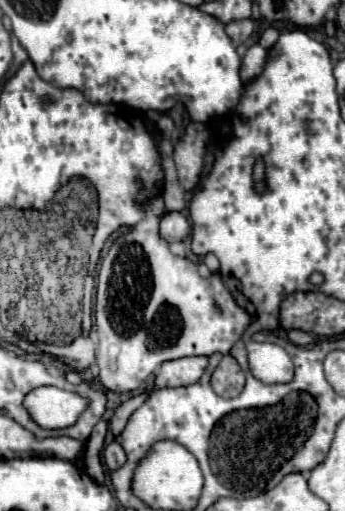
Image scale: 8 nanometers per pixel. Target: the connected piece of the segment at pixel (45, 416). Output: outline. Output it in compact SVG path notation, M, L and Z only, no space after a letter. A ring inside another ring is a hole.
M45 385L25 395L23 407L41 429L65 429L89 407L89 399L73 391Z

